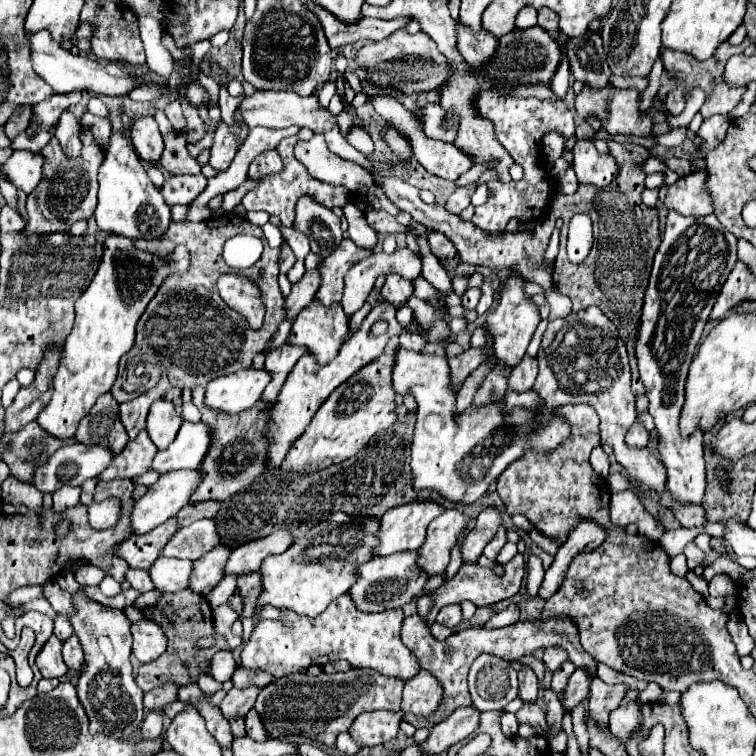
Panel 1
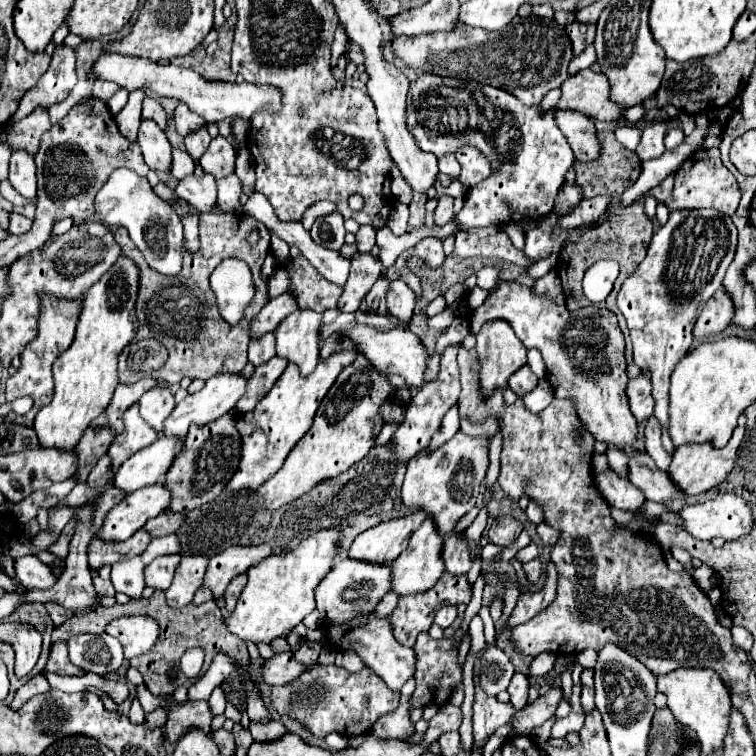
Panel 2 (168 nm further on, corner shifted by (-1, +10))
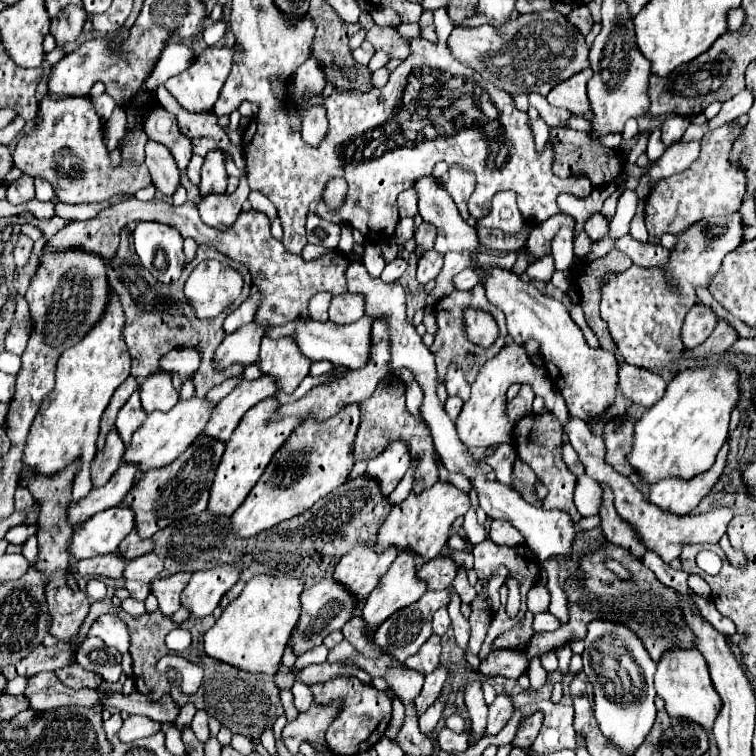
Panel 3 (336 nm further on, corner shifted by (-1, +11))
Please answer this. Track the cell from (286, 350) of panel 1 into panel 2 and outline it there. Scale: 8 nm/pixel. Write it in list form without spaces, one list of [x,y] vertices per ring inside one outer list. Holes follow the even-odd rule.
[[[275,356],[271,358],[267,364],[261,364],[259,368],[255,368],[253,376],[249,378],[249,386],[245,390],[245,394],[241,396],[241,400],[237,402],[237,406],[233,408],[235,410],[235,416],[243,416],[245,412],[253,410],[255,404],[273,388],[273,384],[277,382],[279,374],[287,368],[287,360]]]

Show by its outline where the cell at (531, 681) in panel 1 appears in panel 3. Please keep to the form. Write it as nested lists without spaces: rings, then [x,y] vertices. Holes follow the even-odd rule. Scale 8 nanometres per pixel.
[[[501,693],[491,705],[489,705],[489,717],[487,717],[487,735],[495,735],[499,733],[507,721],[513,717],[515,713],[515,705],[513,705],[513,697],[507,693]]]

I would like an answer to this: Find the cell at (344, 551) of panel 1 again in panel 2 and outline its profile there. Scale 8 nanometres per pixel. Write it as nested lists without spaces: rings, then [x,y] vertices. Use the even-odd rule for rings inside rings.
[[[337,528],[321,530],[319,534],[303,540],[303,544],[287,556],[269,556],[253,566],[247,572],[249,582],[243,588],[235,610],[229,614],[229,618],[223,618],[227,630],[239,636],[243,642],[253,644],[271,644],[273,638],[287,636],[309,612],[315,610],[313,592],[317,582],[321,582],[331,570],[339,536],[341,534]]]

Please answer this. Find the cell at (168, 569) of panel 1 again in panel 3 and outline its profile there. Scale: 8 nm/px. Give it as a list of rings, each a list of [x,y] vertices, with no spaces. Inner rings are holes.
[[[149,553],[149,555],[141,555],[133,561],[129,561],[127,569],[125,569],[125,577],[127,579],[135,579],[139,583],[151,585],[153,579],[163,571],[163,559],[157,553]]]

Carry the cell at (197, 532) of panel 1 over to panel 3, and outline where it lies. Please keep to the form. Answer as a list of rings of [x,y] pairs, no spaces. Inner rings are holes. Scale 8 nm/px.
[[[133,597],[125,599],[125,601],[121,603],[121,607],[123,607],[123,611],[127,611],[127,613],[131,613],[131,615],[145,613],[145,603],[143,603],[143,601],[137,601],[137,599],[133,599]]]

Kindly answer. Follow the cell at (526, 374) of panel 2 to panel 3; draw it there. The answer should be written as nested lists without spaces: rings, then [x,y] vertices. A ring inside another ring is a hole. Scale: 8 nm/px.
[[[523,383],[521,389],[519,389],[519,393],[517,393],[517,397],[513,397],[513,399],[507,403],[507,413],[509,413],[509,421],[511,421],[511,423],[517,421],[519,417],[531,413],[533,397],[535,397],[533,387],[527,385],[527,383]]]

